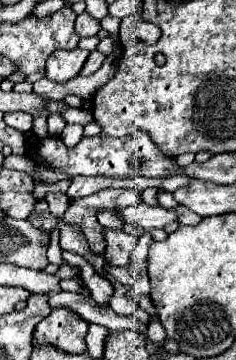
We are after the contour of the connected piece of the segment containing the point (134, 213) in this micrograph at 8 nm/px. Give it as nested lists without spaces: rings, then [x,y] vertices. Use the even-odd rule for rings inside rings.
[[[139,202],[135,206],[125,208],[123,214],[125,214],[127,222],[141,226],[143,230],[163,228],[169,222],[177,222],[177,218],[179,218],[177,210],[167,210],[167,208],[161,208],[161,206],[149,206],[145,202]]]

